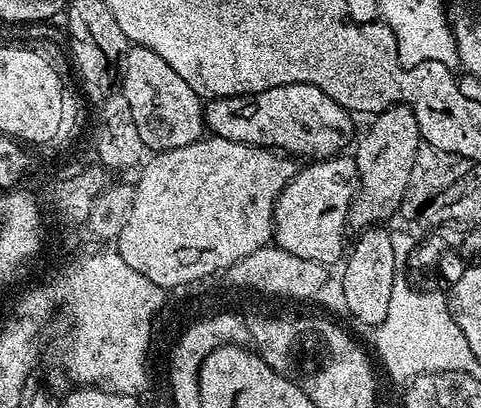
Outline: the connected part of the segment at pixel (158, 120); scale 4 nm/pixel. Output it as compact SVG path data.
M130 46L121 58L119 94L127 97L131 117L139 128L139 137L150 152L170 151L191 145L206 134L205 112L200 95L159 57L146 47Z

